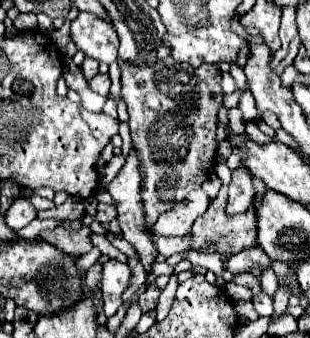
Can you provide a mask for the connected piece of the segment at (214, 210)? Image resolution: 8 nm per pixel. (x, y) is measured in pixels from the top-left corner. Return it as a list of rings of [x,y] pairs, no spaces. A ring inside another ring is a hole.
[[[223,187],[219,197],[215,201],[211,201],[209,209],[193,223],[191,235],[193,235],[193,249],[201,249],[207,247],[205,253],[221,253],[223,259],[231,257],[233,253],[239,253],[245,247],[255,247],[255,239],[257,239],[257,227],[255,227],[255,205],[251,205],[245,215],[227,215],[225,211],[225,199],[227,199],[227,189]]]

